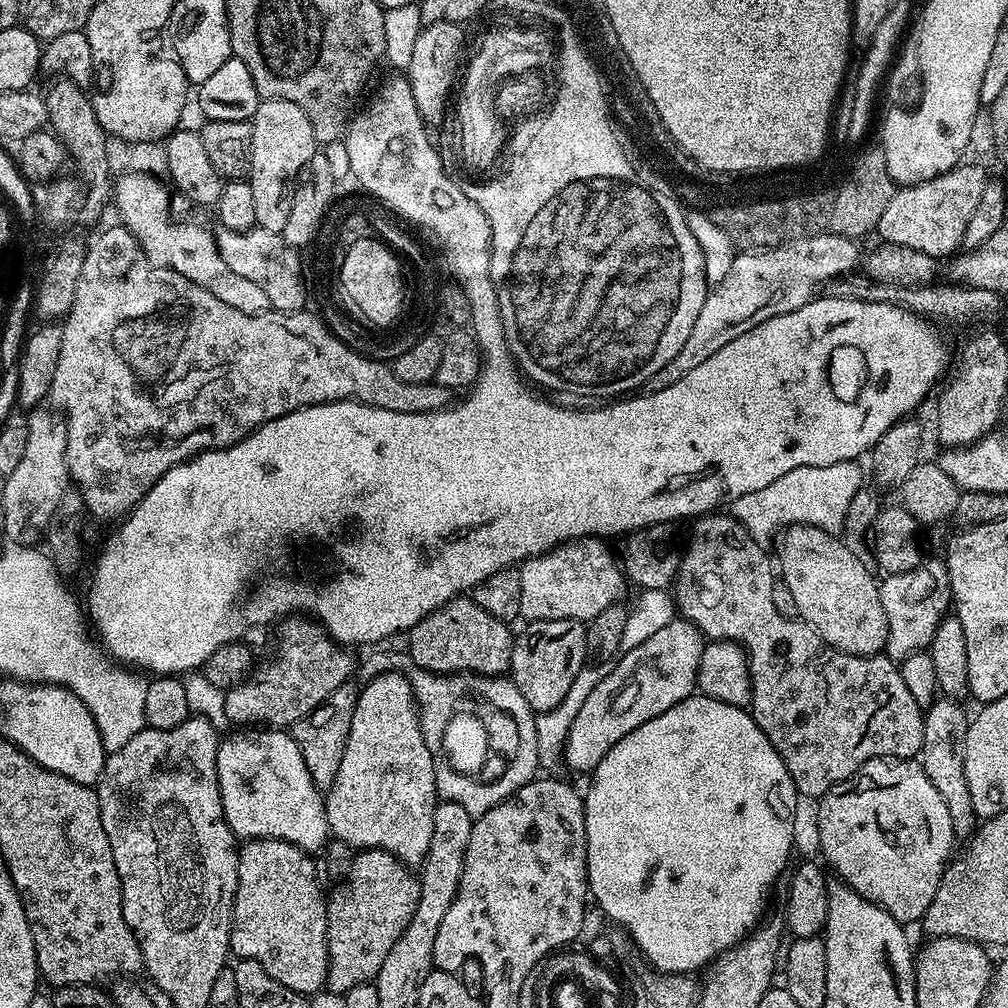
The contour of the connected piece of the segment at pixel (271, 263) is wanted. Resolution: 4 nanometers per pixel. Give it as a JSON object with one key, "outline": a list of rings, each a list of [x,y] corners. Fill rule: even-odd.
{"outline":[[[217,227],[214,235],[218,254],[222,254],[226,266],[238,274],[238,278],[247,278],[262,290],[266,290],[269,305],[278,312],[298,312],[305,307],[300,287],[300,271],[305,265],[295,248],[284,241],[283,235],[265,228],[251,228],[249,232],[235,232],[229,228]]]}

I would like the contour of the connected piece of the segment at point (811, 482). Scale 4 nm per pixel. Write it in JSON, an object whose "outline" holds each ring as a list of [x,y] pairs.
{"outline":[[[847,460],[834,462],[834,466],[802,466],[798,470],[790,470],[782,474],[782,478],[770,482],[770,486],[762,486],[762,490],[742,494],[742,498],[733,500],[730,515],[761,546],[767,545],[768,539],[769,543],[777,533],[786,530],[791,524],[809,524],[833,534],[839,533],[844,527],[850,502],[862,487],[860,466],[855,460]]]}

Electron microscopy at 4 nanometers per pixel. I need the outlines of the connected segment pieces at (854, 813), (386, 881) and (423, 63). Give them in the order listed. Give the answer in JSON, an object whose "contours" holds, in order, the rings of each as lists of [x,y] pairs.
{"contours":[[[[912,758],[867,760],[853,776],[819,797],[818,804],[816,832],[820,835],[820,848],[828,859],[827,867],[832,867],[836,871],[833,873],[862,894],[862,898],[874,902],[901,924],[908,926],[911,920],[923,921],[930,902],[934,902],[944,869],[950,863],[954,841],[950,810],[946,810],[942,794],[934,790],[934,782],[926,778],[923,764]]],[[[365,848],[357,851],[353,858],[352,865],[347,874],[346,879],[341,883],[341,888],[337,890],[333,896],[327,897],[326,903],[328,906],[328,982],[327,987],[333,988],[337,994],[349,992],[354,986],[366,984],[375,981],[378,970],[382,970],[382,962],[386,962],[386,954],[390,954],[390,949],[393,948],[394,942],[398,942],[398,938],[402,938],[402,934],[406,930],[406,926],[410,926],[410,918],[414,918],[414,910],[418,910],[418,898],[420,897],[420,881],[417,873],[413,871],[407,864],[403,864],[398,857],[390,854],[381,848]]],[[[440,20],[436,24],[425,24],[424,29],[418,34],[418,42],[414,45],[414,54],[406,70],[406,78],[414,90],[414,102],[418,106],[418,114],[422,114],[429,129],[436,130],[443,125],[450,107],[452,68],[457,64],[456,49],[461,49],[460,37],[465,33],[461,25]]]]}

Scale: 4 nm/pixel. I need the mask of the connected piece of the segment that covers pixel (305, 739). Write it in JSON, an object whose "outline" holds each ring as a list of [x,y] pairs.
{"outline":[[[349,682],[334,690],[330,698],[326,698],[316,709],[290,728],[294,742],[298,742],[298,750],[302,750],[306,770],[310,770],[310,778],[321,790],[332,788],[334,778],[338,778],[338,766],[342,762],[343,752],[346,751],[346,738],[350,738],[350,722],[356,709],[358,688],[354,684]]]}

